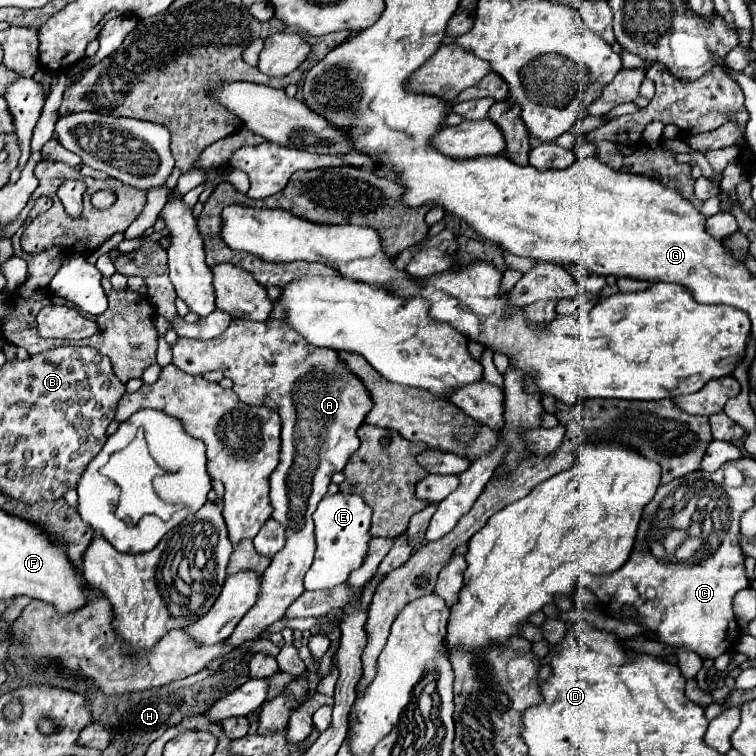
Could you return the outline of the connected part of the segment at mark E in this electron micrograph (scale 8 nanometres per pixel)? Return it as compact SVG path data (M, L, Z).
M327 495L313 513L315 521L315 559L305 575L305 589L331 589L347 581L347 575L361 567L367 555L367 543L371 539L371 507L359 495Z

